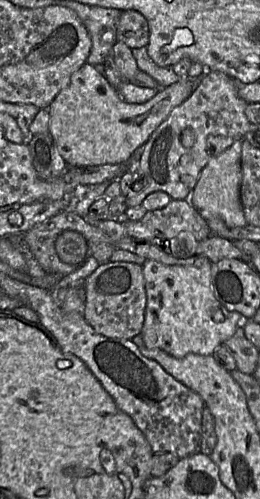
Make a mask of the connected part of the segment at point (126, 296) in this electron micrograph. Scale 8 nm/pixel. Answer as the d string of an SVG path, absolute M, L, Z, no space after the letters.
M125 261L100 264L83 281L85 289L84 317L98 333L109 338L132 339L140 334L146 307L145 281L142 266Z

